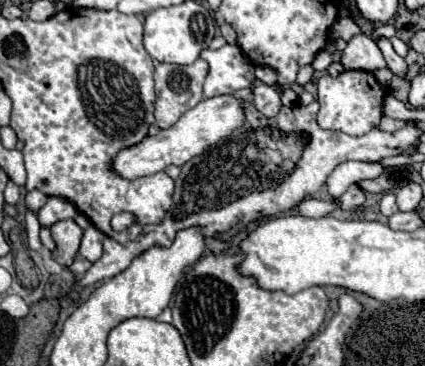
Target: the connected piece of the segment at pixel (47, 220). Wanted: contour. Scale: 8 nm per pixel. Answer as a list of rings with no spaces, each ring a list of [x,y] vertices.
[[[51,196],[47,200],[47,204],[37,212],[39,224],[47,226],[47,228],[59,220],[67,220],[67,218],[75,218],[75,216],[77,216],[77,208],[69,200],[57,198],[57,196]]]

